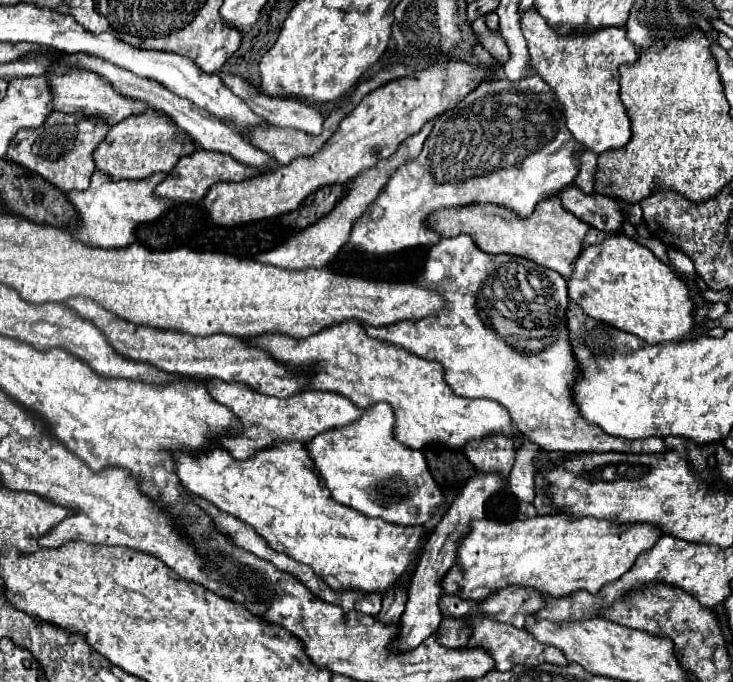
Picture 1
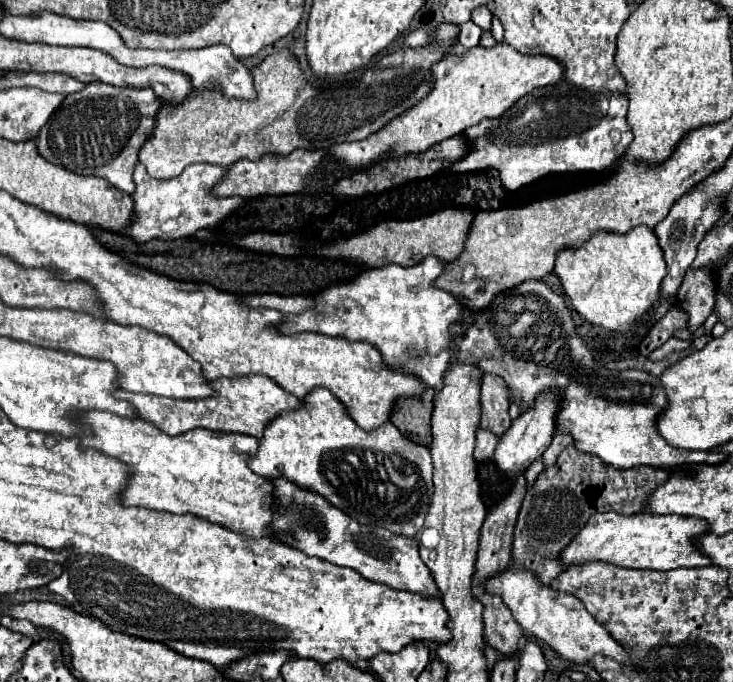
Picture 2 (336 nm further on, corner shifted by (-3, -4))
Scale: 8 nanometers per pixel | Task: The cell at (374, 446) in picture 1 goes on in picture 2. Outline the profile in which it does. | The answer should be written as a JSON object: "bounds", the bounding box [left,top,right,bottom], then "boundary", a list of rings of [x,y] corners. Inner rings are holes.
{"bounds":[248,387,434,537],"boundary":[[[316,387],[302,401],[306,403],[302,411],[282,411],[282,415],[278,415],[278,419],[266,427],[256,455],[248,459],[248,467],[266,479],[284,475],[298,487],[320,493],[334,507],[342,509],[360,523],[372,523],[390,529],[396,535],[414,537],[424,523],[434,491],[430,449],[408,441],[392,423],[384,423],[378,427],[378,431],[364,431],[352,421],[344,405],[326,389]]]}

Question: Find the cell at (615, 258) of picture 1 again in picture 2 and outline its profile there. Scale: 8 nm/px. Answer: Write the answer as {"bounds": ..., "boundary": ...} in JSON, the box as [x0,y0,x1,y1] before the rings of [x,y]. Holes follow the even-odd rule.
{"bounds":[554,225,666,331],"boundary":[[[638,225],[628,233],[608,233],[596,231],[582,247],[568,247],[556,255],[554,273],[560,279],[564,295],[570,299],[572,307],[590,323],[600,325],[608,331],[626,331],[634,321],[638,321],[654,303],[660,301],[660,283],[666,277],[666,263],[662,249],[658,247],[656,235],[646,227]]]}

